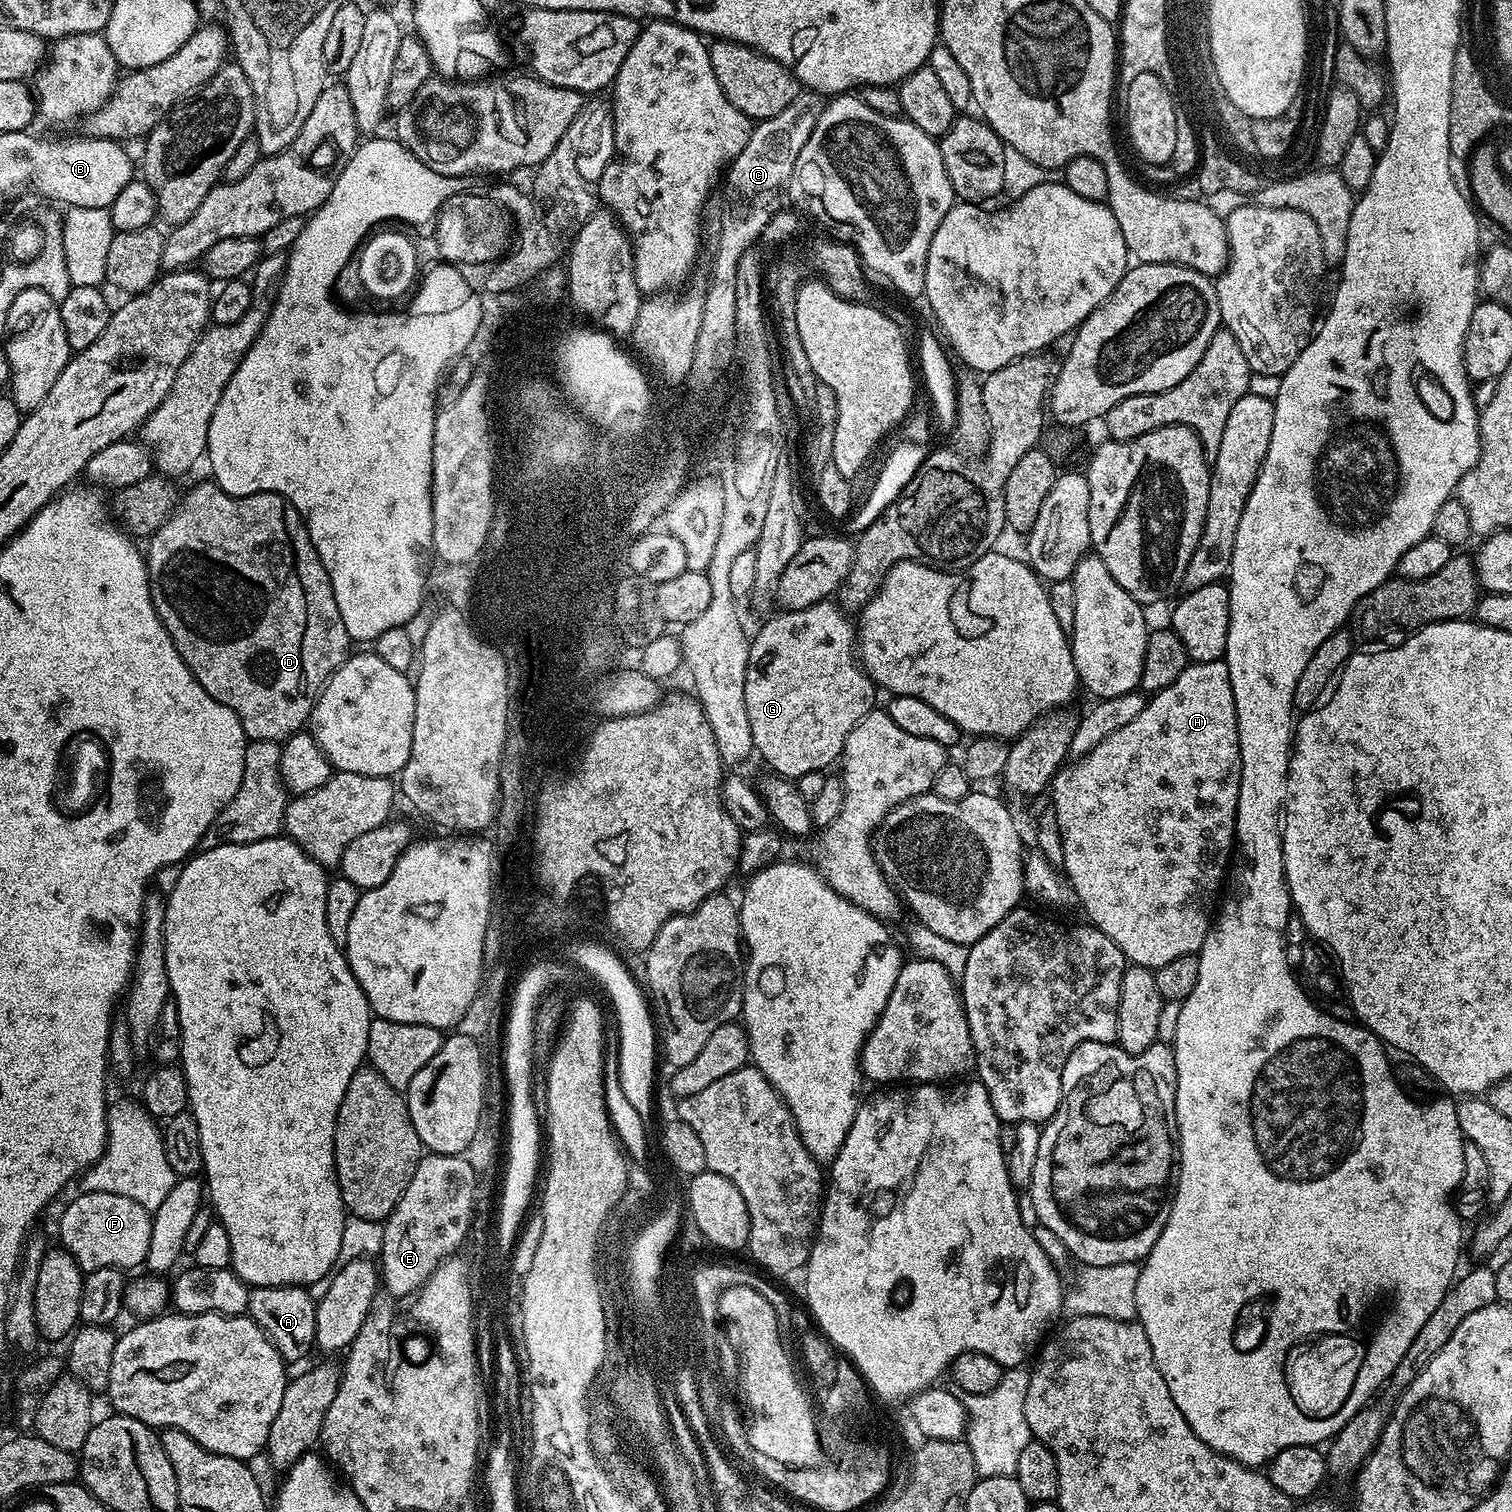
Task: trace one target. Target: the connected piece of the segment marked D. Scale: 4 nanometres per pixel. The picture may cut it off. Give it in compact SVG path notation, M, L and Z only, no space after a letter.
M214 482L208 484L196 484L188 493L183 493L182 499L177 503L175 512L172 517L166 521L153 536L147 541L146 547L146 563L148 565L148 589L150 590L150 598L154 602L154 610L158 614L158 618L162 622L162 626L170 634L170 638L174 642L174 646L178 650L178 654L182 658L182 662L186 662L186 666L194 674L194 678L202 686L202 690L206 690L206 694L210 694L210 698L214 698L218 702L222 702L226 706L230 706L230 710L234 710L234 714L240 716L242 722L242 730L248 735L249 740L274 740L283 742L288 739L294 732L299 732L309 723L312 707L316 705L316 699L319 698L324 690L325 684L328 683L333 674L343 666L345 660L350 655L350 641L346 634L346 625L342 622L342 614L338 614L338 602L334 602L334 590L330 586L330 578L326 574L326 566L322 566L322 558L318 558L318 550L314 550L314 542L310 542L310 534L308 528L304 524L304 519L298 514L298 510L294 510L294 506L285 501L284 497L274 494L273 492L259 492L258 494L250 494L249 496L231 496L226 494L226 490L222 490Z

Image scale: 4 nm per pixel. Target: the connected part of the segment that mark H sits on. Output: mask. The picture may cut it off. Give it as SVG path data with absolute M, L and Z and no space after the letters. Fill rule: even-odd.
M1223 660L1189 663L1178 674L1170 686L1155 693L1145 703L1142 714L1134 722L1114 730L1110 738L1098 742L1094 750L1086 755L1065 763L1057 772L1050 785L1050 805L1057 816L1058 830L1062 844L1062 872L1072 887L1075 899L1084 907L1087 923L1102 930L1118 950L1122 950L1129 965L1137 964L1153 970L1174 962L1174 958L1199 953L1204 944L1208 929L1212 926L1214 909L1230 868L1230 857L1234 852L1236 838L1236 807L1238 806L1238 786L1240 785L1240 747L1238 746L1238 718L1234 706L1234 690L1230 686L1230 670Z

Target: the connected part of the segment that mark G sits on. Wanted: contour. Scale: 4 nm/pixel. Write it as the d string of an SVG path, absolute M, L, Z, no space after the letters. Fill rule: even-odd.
M831 599L818 602L814 606L806 606L802 610L780 610L777 616L772 616L751 637L749 646L749 662L745 674L745 704L747 717L750 720L750 732L753 734L753 749L755 755L760 755L772 767L771 771L781 778L795 778L811 772L824 772L835 765L844 754L846 738L850 738L850 730L862 722L869 712L877 707L876 695L878 689L872 679L858 663L858 649L856 647L856 624L847 611L839 603Z

